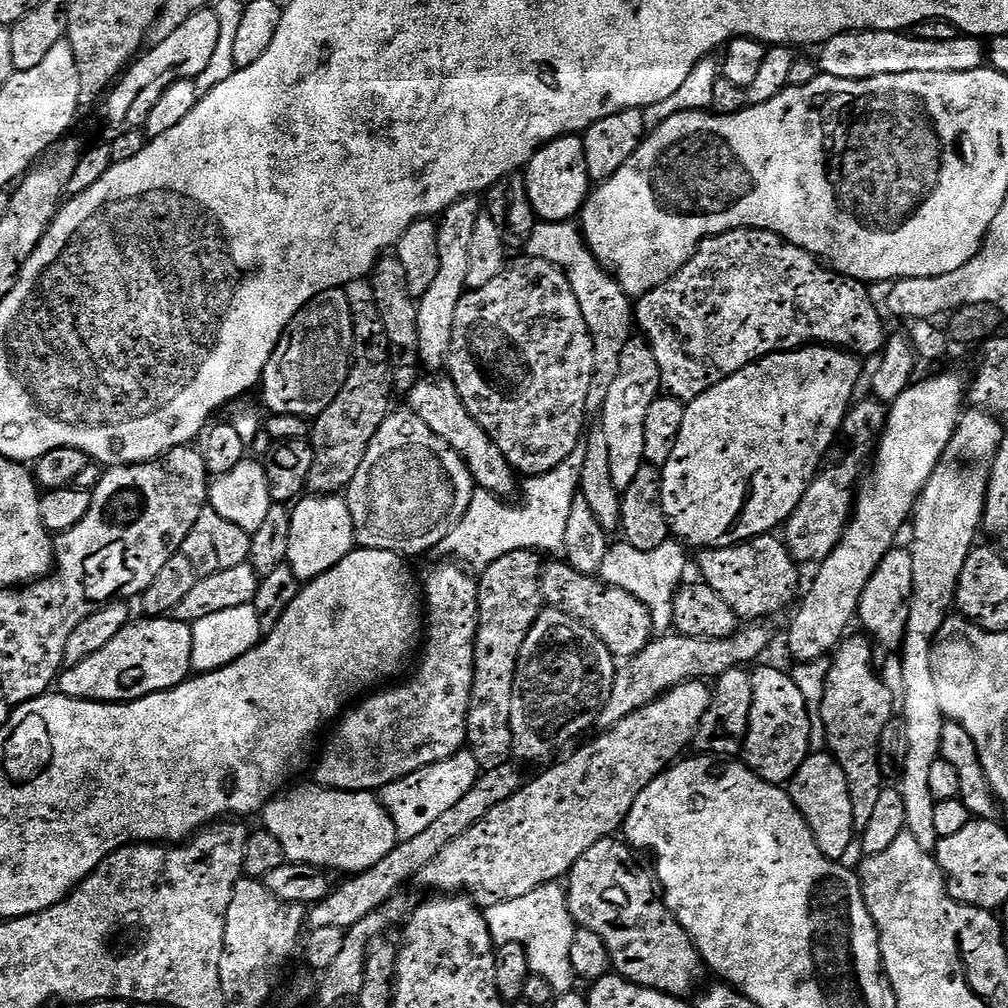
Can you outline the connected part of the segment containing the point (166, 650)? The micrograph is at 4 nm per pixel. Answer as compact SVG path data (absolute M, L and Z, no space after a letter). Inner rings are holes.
M140 618L140 621L129 622L114 638L110 638L110 642L106 642L106 646L102 646L102 650L98 650L98 654L90 654L90 658L86 658L86 662L78 662L78 666L73 668L64 668L58 677L59 695L69 696L75 700L99 700L102 704L127 704L130 700L140 700L144 696L149 696L155 692L168 692L172 688L177 688L189 679L190 673L193 671L191 662L191 636L192 625L183 624L180 620L171 618Z

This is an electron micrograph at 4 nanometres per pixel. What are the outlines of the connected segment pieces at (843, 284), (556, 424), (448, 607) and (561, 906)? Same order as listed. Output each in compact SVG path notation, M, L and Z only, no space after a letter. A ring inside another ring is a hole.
M735 228L729 232L724 232L720 236L710 236L704 240L696 251L688 257L688 261L680 267L666 282L662 282L654 290L650 290L646 295L639 297L634 304L634 320L644 333L643 339L651 348L660 371L660 387L672 399L687 402L698 398L706 390L718 386L726 378L730 378L738 370L742 370L747 364L753 364L755 360L760 360L764 356L770 356L773 352L795 352L796 349L805 346L835 346L841 350L847 350L853 354L860 352L872 352L876 354L881 351L882 343L886 338L886 331L880 325L880 312L876 309L876 304L872 301L872 296L867 292L865 285L859 280L852 280L840 272L833 272L831 268L825 266L816 257L801 248L795 248L788 241L773 232L767 232L761 228Z
M521 255L521 260L505 263L504 268L486 286L465 291L464 297L458 302L458 310L454 310L454 330L452 341L448 344L448 359L446 361L446 372L452 384L458 390L466 410L482 426L482 430L488 433L488 437L502 450L506 462L515 468L517 473L524 472L532 478L539 478L550 470L554 470L562 462L566 462L577 451L576 446L580 442L580 431L584 428L584 411L590 405L592 394L592 379L596 377L596 351L592 336L588 333L586 320L582 318L582 306L578 306L578 298L574 298L574 290L570 290L570 282L566 274L550 262L542 258Z
M444 562L444 565L442 565L441 568L434 569L433 572L429 574L428 581L422 584L422 596L426 601L426 639L422 644L422 652L424 648L424 661L421 662L420 669L416 672L416 677L414 677L413 680L406 681L405 684L398 685L397 688L385 687L383 690L380 690L385 690L385 692L377 691L375 694L372 694L377 694L377 696L369 695L367 698L364 698L369 698L369 700L361 699L359 703L349 707L347 711L343 713L342 719L335 725L335 727L337 726L336 733L333 734L332 741L325 746L324 753L320 756L320 765L316 768L315 783L319 785L319 787L337 788L340 792L375 793L377 790L386 787L386 785L398 782L402 778L406 778L426 766L437 764L451 756L457 756L465 745L467 745L468 709L472 707L472 685L476 679L476 626L480 619L480 597L478 595L477 581L473 579L473 577L471 580L463 570L465 571L459 563Z
M556 882L543 884L522 898L510 898L487 909L488 929L497 945L523 944L529 958L529 969L545 979L555 995L561 996L575 989L576 979L570 961L571 943L577 924L569 912L565 889Z

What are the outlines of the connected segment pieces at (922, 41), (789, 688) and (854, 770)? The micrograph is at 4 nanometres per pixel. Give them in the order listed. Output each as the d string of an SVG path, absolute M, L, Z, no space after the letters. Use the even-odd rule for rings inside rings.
M870 30L861 32L843 32L831 36L819 45L820 68L825 76L861 80L878 74L902 74L914 70L931 72L961 72L983 68L986 64L986 48L977 37L963 34L951 34L944 41L932 41L901 30Z
M780 668L755 669L752 672L752 705L748 733L744 739L743 763L766 782L787 785L794 778L798 766L802 766L802 762L810 755L810 749L813 747L812 736L814 736L814 729L810 726L808 707L798 691L798 686L794 686L791 675Z
M860 636L853 640L845 639L835 649L831 660L832 668L830 664L824 678L824 697L818 715L822 732L828 735L827 751L846 774L850 802L854 810L854 825L863 830L866 822L870 822L870 814L874 812L878 794L882 790L880 763L876 751L882 730L894 716L892 688L881 679L877 670L875 672L872 669L872 648Z

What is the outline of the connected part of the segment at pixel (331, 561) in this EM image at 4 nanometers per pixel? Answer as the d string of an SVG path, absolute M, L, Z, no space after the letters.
M308 494L295 501L290 513L289 552L286 564L293 572L303 574L311 568L329 572L357 547L356 531L352 525L347 499L336 494Z

